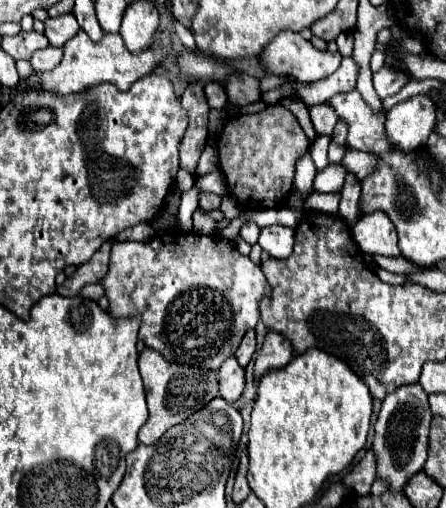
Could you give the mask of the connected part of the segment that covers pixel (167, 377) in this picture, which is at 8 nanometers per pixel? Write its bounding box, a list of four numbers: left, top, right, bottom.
[138,349,218,445]

